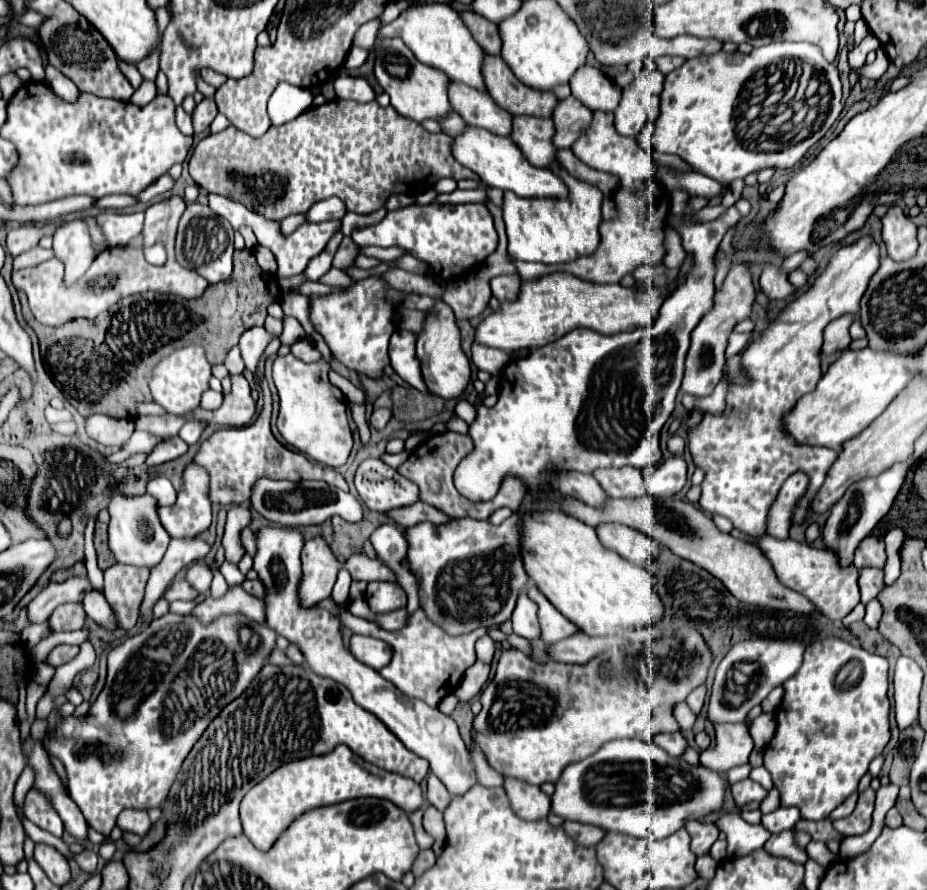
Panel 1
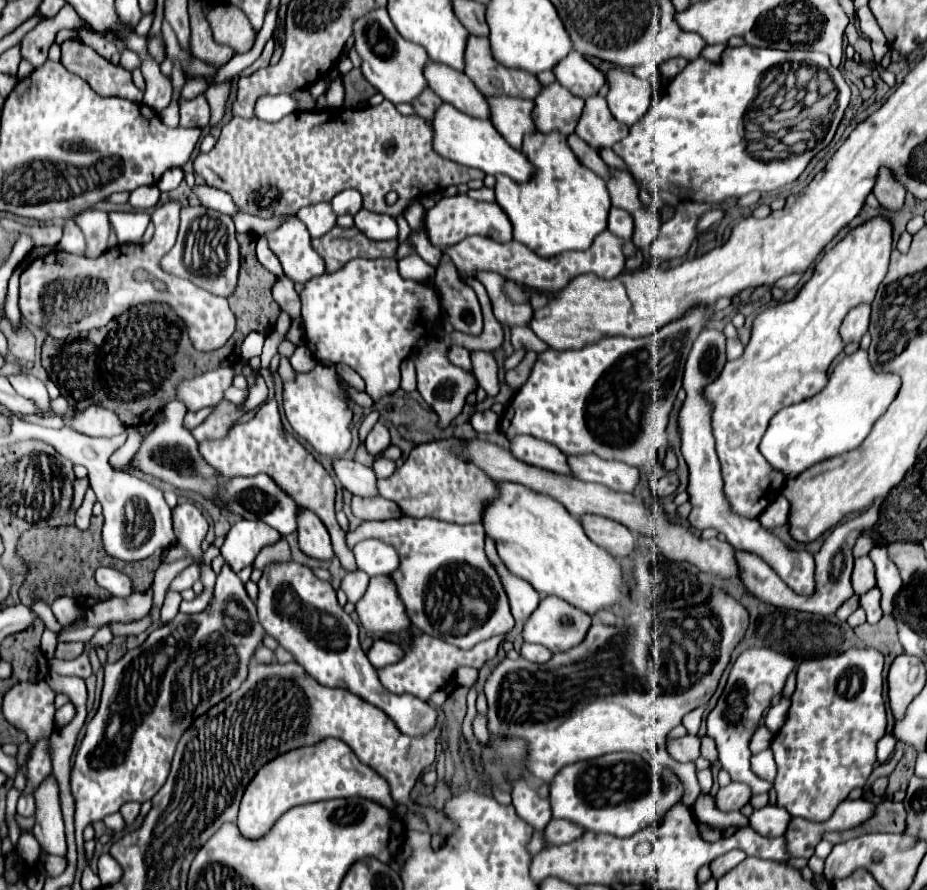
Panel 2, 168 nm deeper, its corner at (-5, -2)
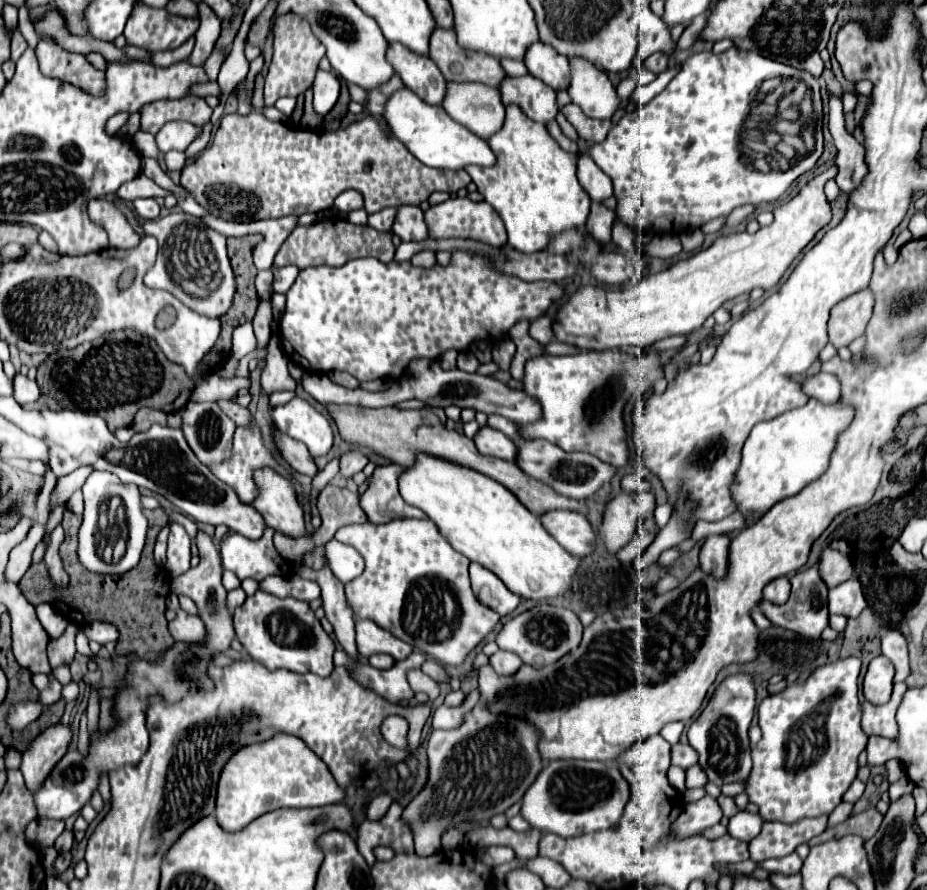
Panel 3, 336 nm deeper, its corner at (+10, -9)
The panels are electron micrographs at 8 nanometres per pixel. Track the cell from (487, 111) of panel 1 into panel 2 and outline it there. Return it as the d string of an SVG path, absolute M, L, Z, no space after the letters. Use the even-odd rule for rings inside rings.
M429 62L425 68L425 78L429 82L429 88L439 94L443 102L453 104L457 110L469 116L491 120L491 108L487 98L463 72L455 72L445 64Z

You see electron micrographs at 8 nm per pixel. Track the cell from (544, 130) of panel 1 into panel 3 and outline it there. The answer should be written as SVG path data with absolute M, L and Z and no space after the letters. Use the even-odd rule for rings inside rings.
M448 83L442 107L454 121L482 139L488 139L504 123L500 93L484 83Z

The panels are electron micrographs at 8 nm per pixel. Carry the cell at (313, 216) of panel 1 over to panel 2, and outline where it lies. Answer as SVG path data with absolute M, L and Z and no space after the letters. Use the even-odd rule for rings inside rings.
M343 190L339 192L333 200L331 200L331 206L333 206L333 212L337 216L343 216L343 214L355 214L361 210L361 194L357 190Z

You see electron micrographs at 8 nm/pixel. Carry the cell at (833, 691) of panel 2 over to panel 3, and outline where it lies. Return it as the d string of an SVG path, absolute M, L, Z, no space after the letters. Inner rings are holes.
M840 659L818 667L804 687L789 684L783 692L769 695L760 703L762 739L752 749L754 767L744 793L750 803L760 807L764 821L794 823L802 817L828 815L842 801L842 795L856 779L858 755L868 741L860 727L858 675L860 659ZM796 727L804 727L802 737L792 737Z

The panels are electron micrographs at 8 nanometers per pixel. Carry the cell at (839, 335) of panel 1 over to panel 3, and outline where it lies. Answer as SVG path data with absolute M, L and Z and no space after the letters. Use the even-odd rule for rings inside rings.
M868 287L834 305L828 321L830 343L836 349L840 349L850 345L856 337L864 335L868 319L872 317L872 307L874 307L874 299Z

